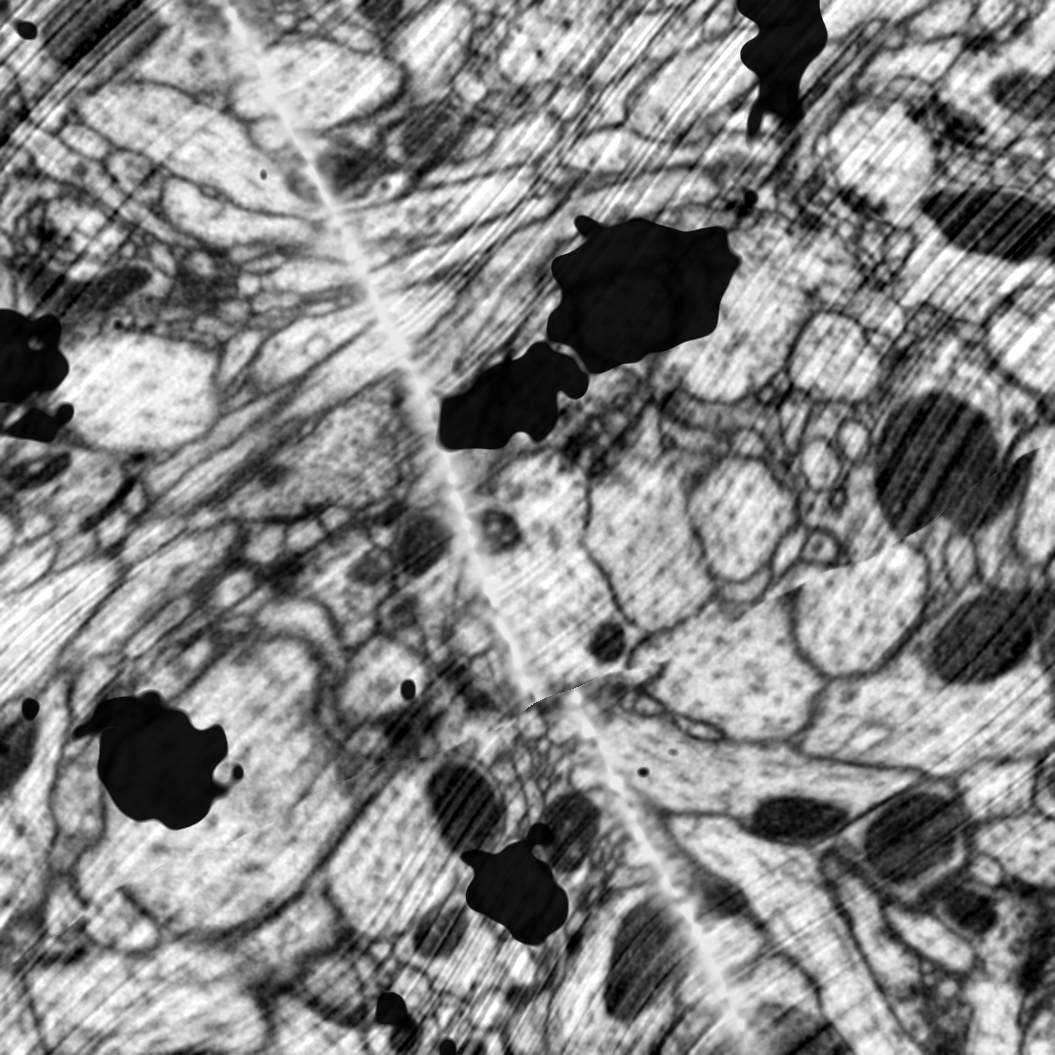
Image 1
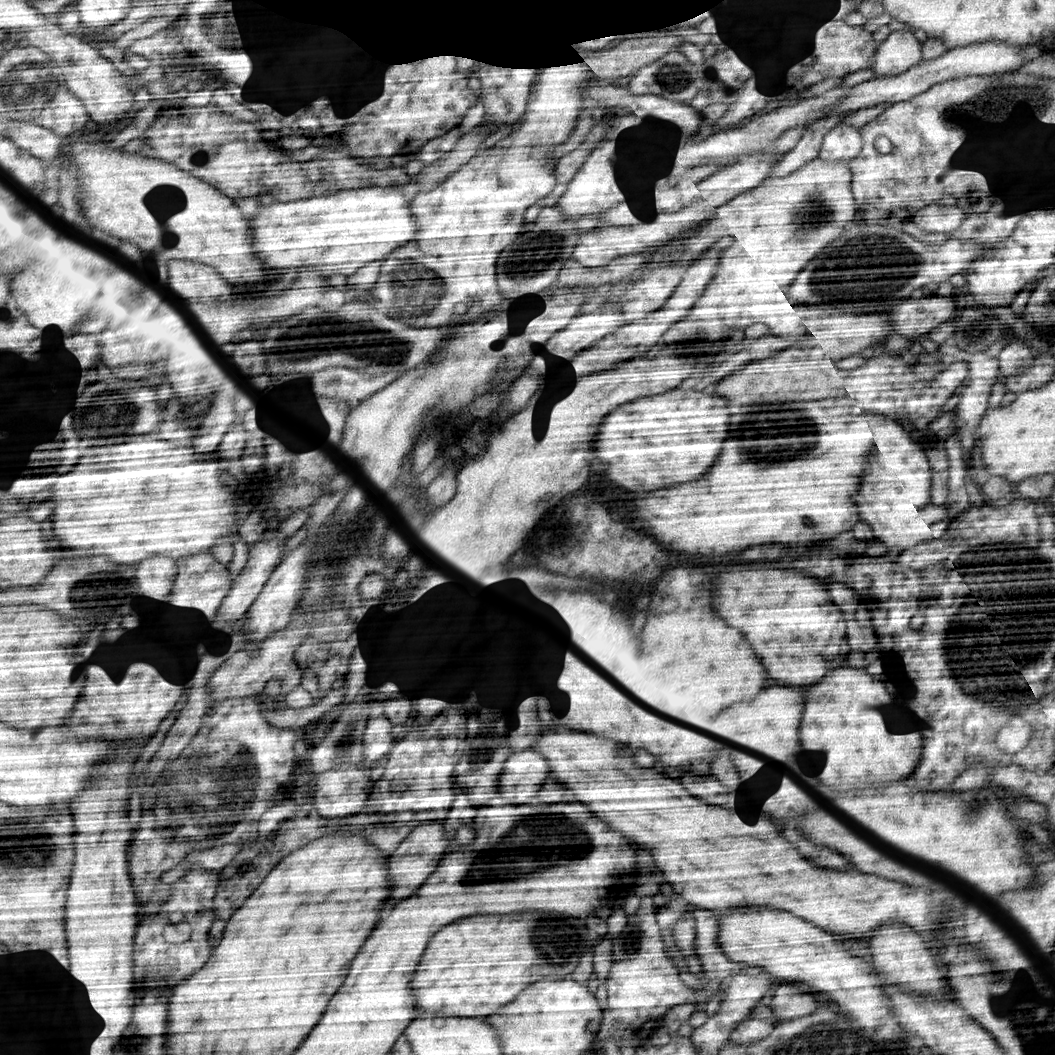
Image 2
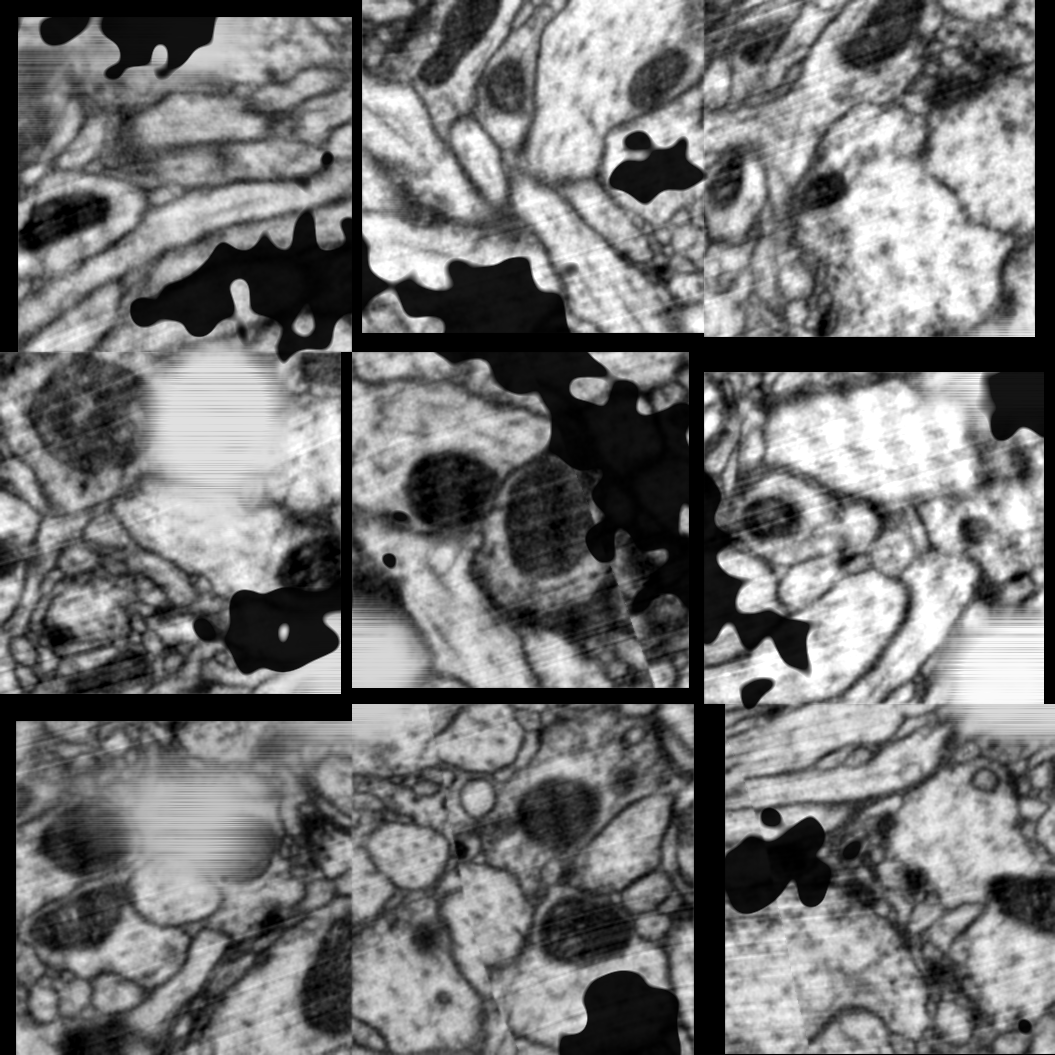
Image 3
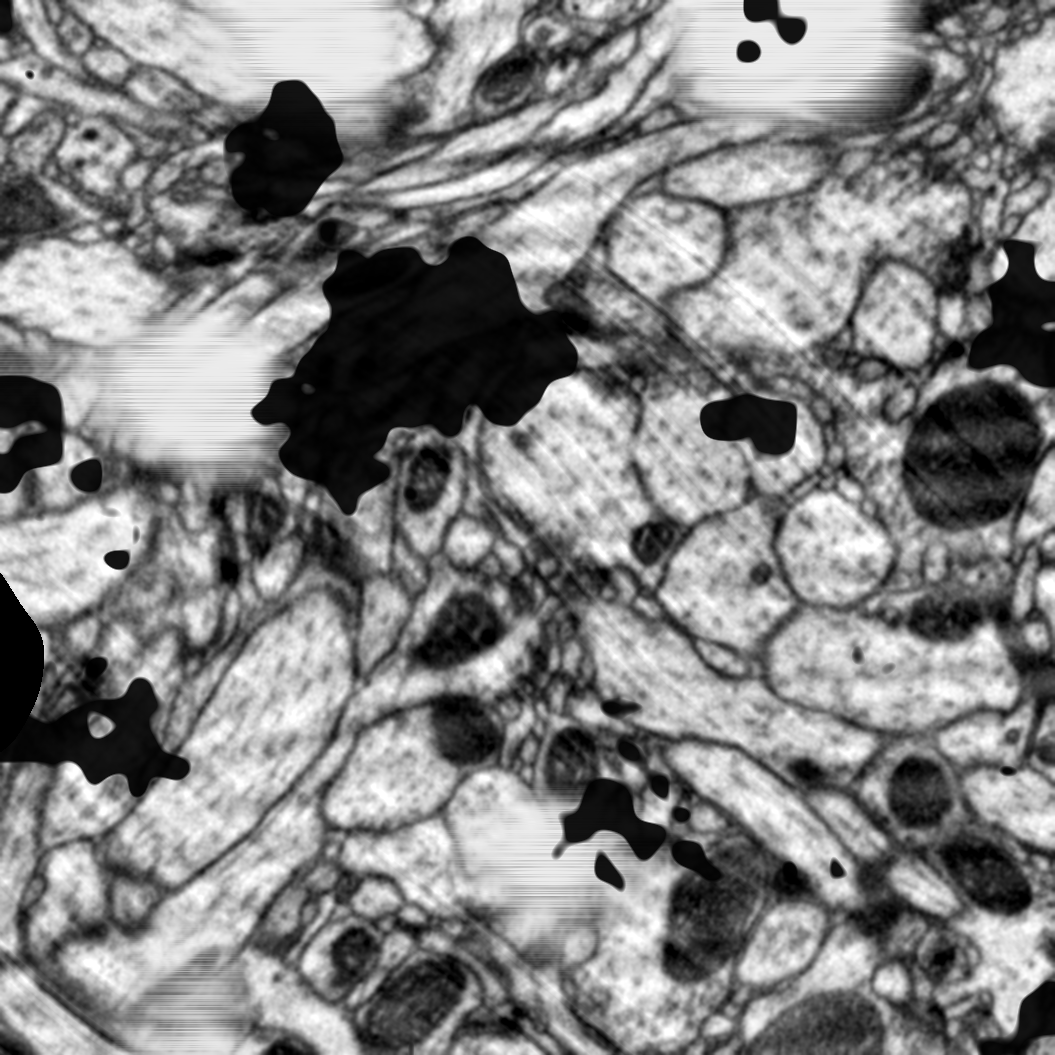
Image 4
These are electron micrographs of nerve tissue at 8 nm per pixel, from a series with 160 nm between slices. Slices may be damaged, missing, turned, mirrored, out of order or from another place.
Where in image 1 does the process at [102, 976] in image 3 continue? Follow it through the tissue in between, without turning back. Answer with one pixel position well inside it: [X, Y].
[528, 1031]

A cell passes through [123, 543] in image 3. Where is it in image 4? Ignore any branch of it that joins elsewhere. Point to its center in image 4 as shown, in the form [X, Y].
[107, 65]

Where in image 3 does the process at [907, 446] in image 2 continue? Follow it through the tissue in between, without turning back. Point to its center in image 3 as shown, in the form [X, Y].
[481, 741]

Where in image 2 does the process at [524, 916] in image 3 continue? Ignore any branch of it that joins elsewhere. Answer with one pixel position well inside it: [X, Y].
[850, 729]

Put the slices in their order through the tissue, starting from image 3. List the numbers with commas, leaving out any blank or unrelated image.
3, 1, 4, 2

